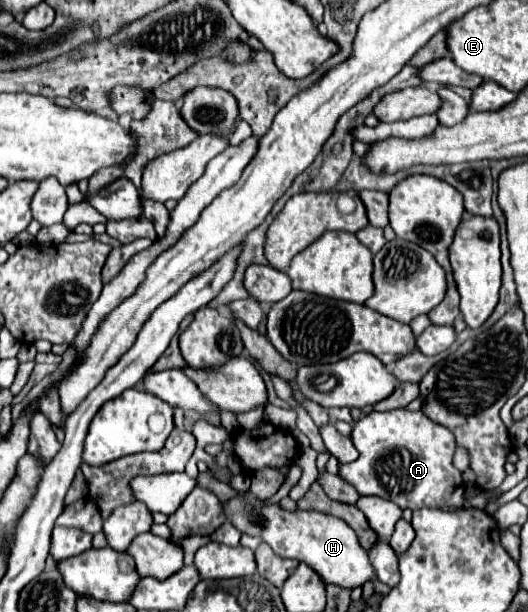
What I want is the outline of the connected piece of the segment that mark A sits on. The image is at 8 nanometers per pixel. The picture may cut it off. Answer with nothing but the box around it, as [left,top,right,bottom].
[339,408,463,508]

